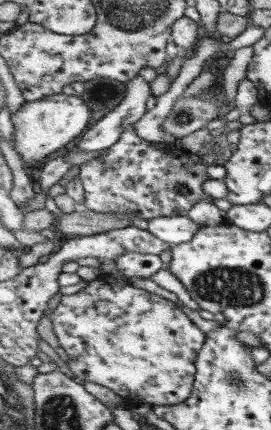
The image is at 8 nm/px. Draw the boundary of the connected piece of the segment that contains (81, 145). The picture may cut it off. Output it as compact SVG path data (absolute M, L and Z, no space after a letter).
M135 77L126 83L123 101L105 114L101 121L93 124L70 148L81 151L101 151L115 145L122 133L133 123L137 123L145 111L147 101L152 96L152 82L143 77Z

